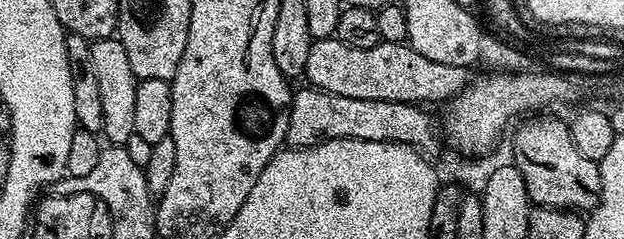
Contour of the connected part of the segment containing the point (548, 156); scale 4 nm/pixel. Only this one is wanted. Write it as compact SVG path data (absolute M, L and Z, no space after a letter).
M538 118L535 122L526 122L514 134L514 154L512 165L524 176L526 191L535 207L548 210L568 210L571 212L589 212L602 198L602 177L598 171L599 163L580 156L576 149L576 140L572 140L569 125L558 118Z

